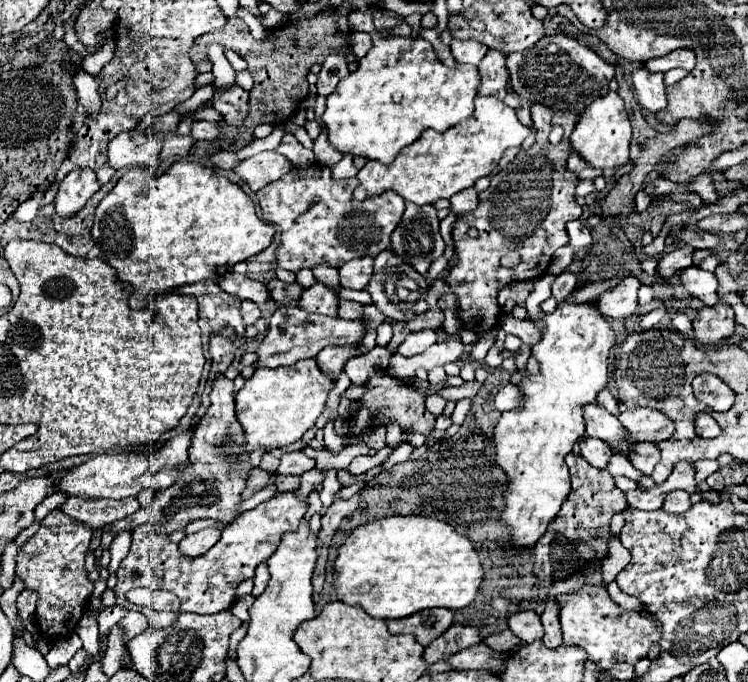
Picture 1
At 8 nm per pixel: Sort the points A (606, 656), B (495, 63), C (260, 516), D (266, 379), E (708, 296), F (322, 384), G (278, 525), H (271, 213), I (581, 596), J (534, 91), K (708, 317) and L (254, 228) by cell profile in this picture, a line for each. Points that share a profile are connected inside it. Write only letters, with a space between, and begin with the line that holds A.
A I
B
C G
D F
E
H
J
K
L

